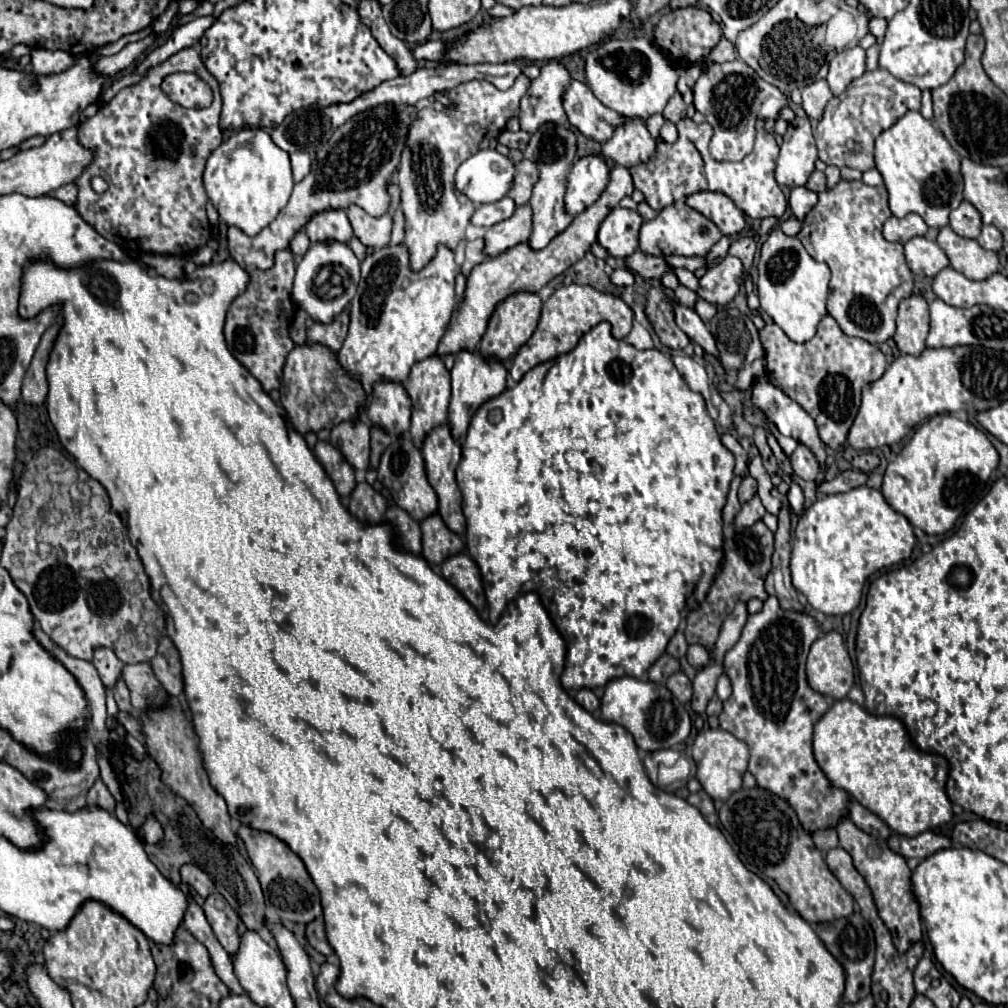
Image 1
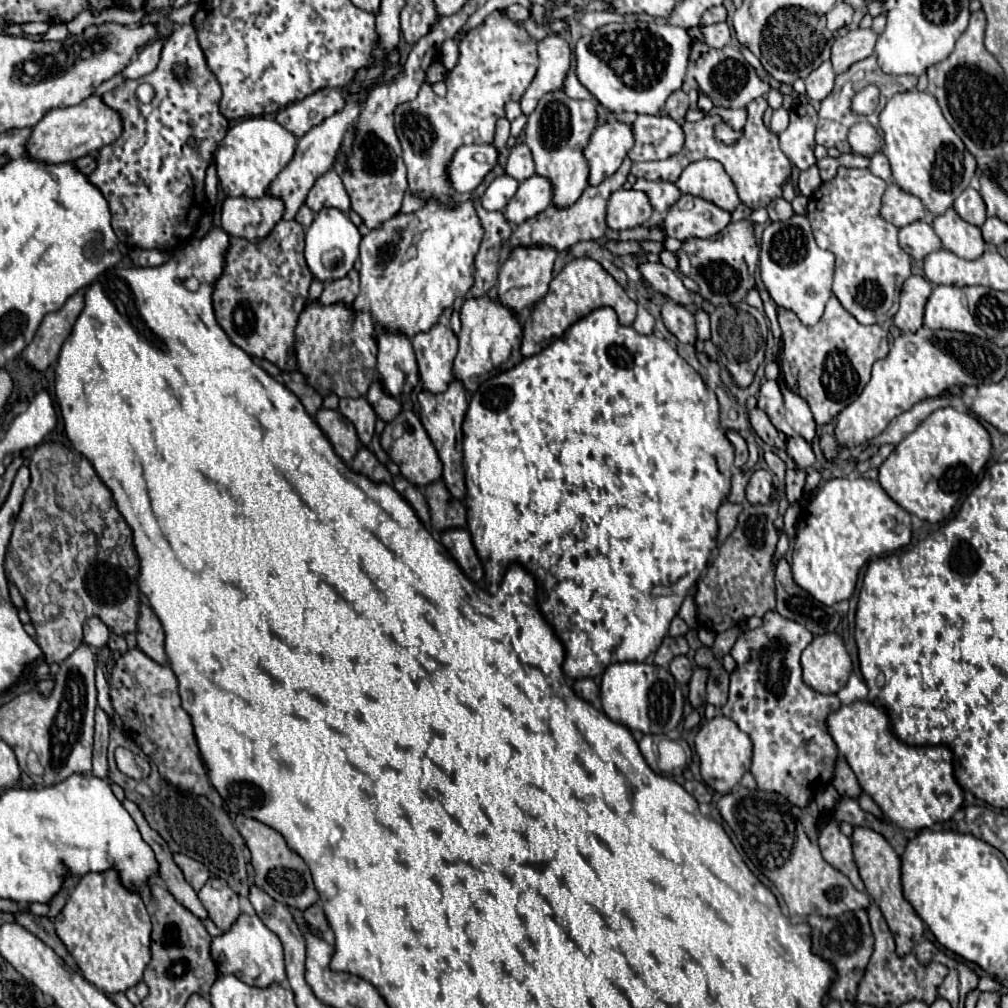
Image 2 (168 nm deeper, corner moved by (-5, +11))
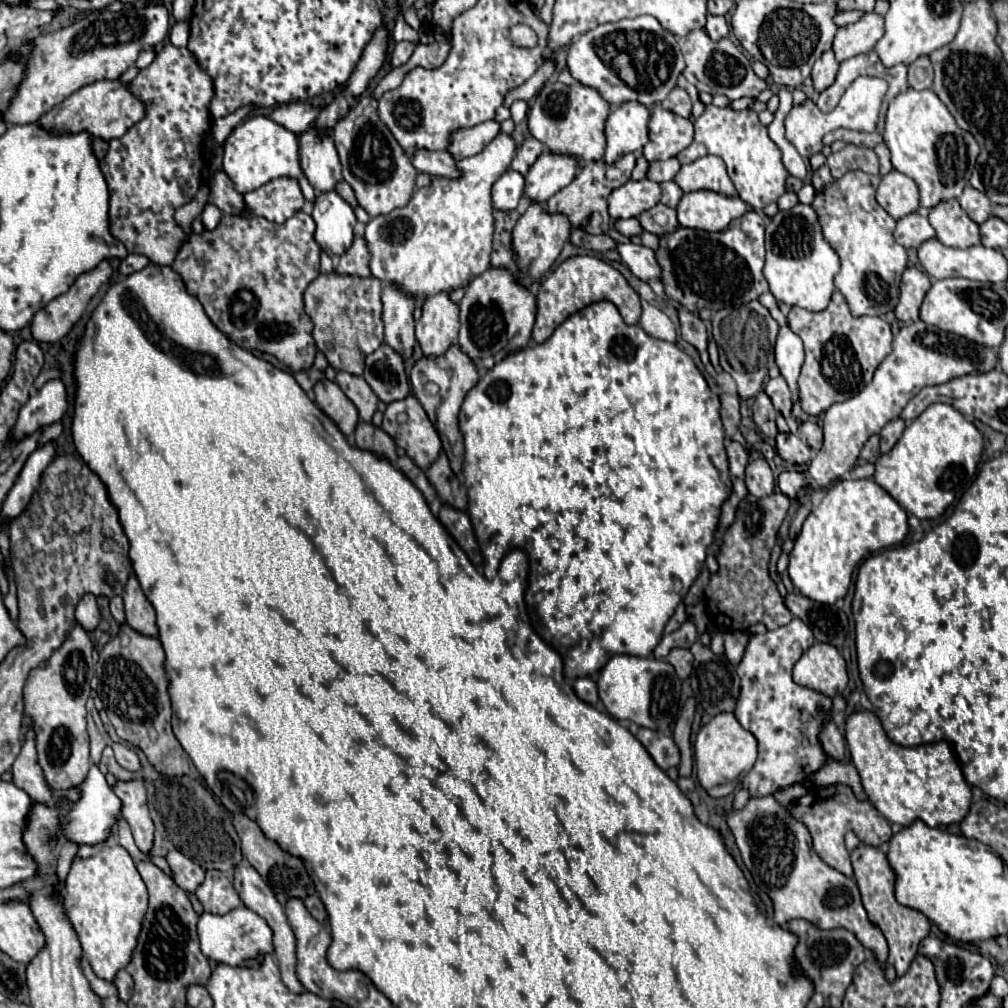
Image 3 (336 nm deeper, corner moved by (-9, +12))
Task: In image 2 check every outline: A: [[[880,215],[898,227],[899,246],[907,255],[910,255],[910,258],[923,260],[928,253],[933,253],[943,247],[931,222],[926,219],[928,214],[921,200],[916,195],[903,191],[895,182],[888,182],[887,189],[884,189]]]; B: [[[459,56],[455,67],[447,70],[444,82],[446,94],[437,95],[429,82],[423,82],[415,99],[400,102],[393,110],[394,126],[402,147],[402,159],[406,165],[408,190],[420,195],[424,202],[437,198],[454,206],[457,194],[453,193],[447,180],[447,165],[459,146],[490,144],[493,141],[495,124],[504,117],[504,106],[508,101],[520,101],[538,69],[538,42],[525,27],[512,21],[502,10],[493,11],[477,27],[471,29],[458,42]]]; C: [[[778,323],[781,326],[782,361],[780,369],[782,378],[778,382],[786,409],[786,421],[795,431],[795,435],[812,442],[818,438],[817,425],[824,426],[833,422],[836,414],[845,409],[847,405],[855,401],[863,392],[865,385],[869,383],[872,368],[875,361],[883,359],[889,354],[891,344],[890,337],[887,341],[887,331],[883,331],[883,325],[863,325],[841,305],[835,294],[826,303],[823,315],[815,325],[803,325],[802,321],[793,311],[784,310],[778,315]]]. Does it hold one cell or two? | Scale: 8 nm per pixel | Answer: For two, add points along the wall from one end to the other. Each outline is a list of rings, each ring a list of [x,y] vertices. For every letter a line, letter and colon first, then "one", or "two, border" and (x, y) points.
A: two, border (925, 219), (913, 220), (898, 228)
B: one
C: two, border (780, 380), (806, 402), (812, 418), (817, 424)

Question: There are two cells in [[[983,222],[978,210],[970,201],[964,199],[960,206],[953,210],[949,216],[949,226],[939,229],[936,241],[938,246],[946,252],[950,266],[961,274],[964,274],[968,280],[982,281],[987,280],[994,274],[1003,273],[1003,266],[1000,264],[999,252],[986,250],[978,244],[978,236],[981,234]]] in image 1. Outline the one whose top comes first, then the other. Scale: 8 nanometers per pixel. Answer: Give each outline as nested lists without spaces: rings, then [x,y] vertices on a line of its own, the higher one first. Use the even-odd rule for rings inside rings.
[[[964,199],[960,206],[950,213],[949,225],[958,236],[968,239],[978,239],[983,228],[981,215],[974,204],[967,199]]]
[[[950,225],[939,229],[936,241],[946,252],[950,266],[964,274],[968,280],[982,281],[1003,273],[999,252],[982,248],[977,239],[958,236]]]

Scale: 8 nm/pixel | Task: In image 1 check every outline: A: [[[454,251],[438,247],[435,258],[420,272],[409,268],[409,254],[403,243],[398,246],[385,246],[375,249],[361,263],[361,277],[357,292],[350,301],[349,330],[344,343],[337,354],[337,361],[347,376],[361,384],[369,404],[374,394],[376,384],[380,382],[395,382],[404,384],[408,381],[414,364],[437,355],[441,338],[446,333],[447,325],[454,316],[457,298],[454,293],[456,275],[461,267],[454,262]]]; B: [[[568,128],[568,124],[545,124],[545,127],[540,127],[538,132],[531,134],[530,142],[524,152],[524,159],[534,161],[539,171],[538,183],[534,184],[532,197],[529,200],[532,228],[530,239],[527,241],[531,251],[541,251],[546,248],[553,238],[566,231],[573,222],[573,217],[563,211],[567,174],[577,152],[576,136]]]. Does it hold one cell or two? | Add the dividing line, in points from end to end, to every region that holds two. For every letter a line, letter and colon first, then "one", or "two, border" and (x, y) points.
A: one
B: one

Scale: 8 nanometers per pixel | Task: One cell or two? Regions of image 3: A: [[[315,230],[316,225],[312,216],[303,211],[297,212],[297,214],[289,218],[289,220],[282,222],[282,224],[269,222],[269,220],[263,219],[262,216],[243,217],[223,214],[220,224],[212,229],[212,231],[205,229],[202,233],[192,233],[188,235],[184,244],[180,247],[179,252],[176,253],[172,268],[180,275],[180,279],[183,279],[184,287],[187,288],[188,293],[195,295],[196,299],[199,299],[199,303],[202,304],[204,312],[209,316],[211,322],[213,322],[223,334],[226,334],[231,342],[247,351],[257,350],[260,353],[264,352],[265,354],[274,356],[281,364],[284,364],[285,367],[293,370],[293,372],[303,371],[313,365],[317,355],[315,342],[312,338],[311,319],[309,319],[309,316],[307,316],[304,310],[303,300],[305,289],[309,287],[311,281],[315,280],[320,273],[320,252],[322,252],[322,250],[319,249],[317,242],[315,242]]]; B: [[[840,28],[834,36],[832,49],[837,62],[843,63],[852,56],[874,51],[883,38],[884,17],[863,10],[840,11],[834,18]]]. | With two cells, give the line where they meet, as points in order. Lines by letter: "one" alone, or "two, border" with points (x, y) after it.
A: one
B: two, border (866, 13), (852, 23), (840, 27)

